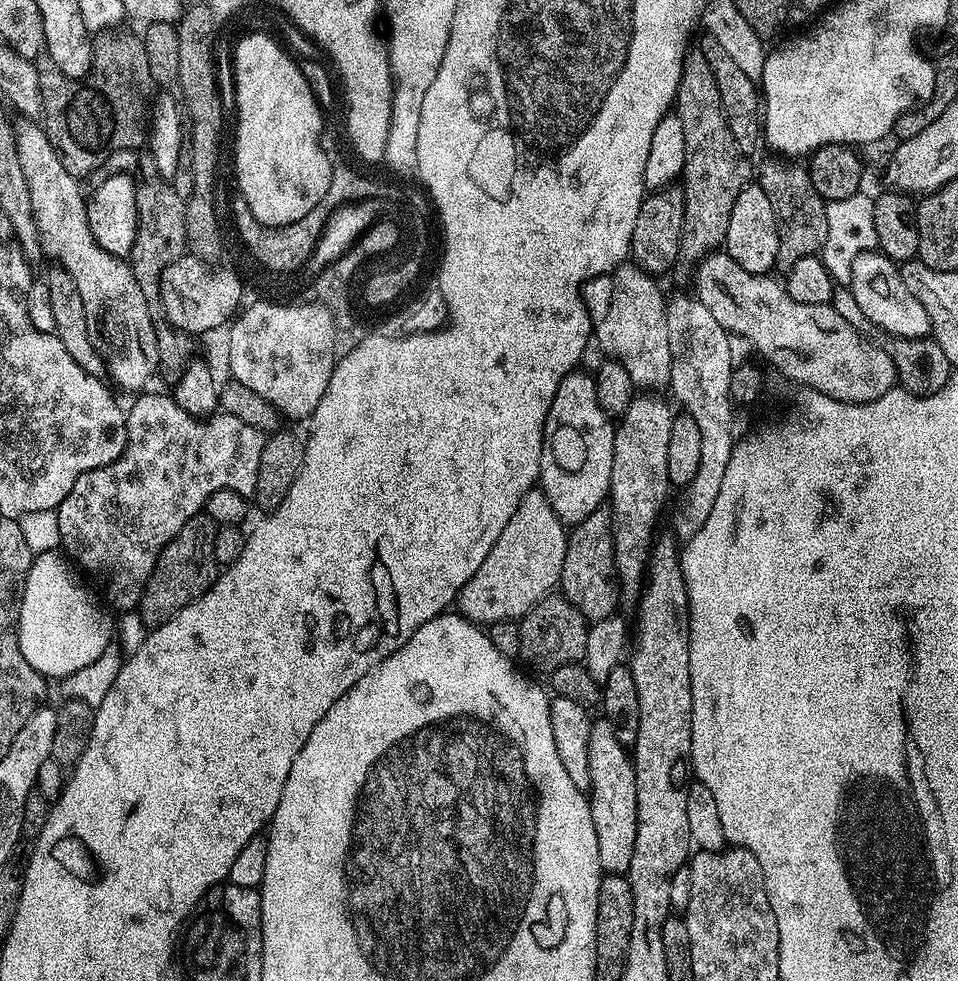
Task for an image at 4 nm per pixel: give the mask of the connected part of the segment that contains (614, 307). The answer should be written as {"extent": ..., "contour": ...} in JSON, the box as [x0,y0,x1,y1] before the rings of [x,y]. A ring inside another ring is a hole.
{"extent":[594,262,671,390],"contour":[[[625,262],[611,273],[612,293],[608,296],[608,309],[604,317],[599,317],[594,328],[594,337],[601,344],[601,350],[605,357],[617,360],[622,366],[626,366],[626,374],[630,374],[630,382],[640,390],[664,390],[671,385],[670,366],[670,334],[666,322],[666,292],[663,292],[655,284],[653,277],[642,271],[634,262]]]}

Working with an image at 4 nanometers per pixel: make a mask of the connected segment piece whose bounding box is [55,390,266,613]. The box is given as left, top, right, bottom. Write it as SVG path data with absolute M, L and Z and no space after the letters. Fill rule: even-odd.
M148 390L143 394L137 395L133 399L137 400L133 402L132 409L130 407L127 409L128 425L126 426L126 434L128 435L128 444L124 447L124 455L118 457L113 464L107 464L106 466L95 468L86 474L82 474L82 478L78 478L78 482L74 482L70 494L66 494L66 498L62 498L59 508L55 509L63 551L84 572L85 570L88 571L96 579L96 582L94 581L95 587L99 589L103 599L117 613L119 613L118 611L128 612L131 608L132 611L139 609L140 599L144 593L146 582L150 578L150 574L160 557L160 549L165 548L175 538L178 530L182 530L182 526L186 526L186 522L190 518L201 515L202 509L207 505L210 494L214 494L214 490L225 488L226 490L234 490L246 498L255 497L256 483L258 482L258 458L262 458L262 446L266 439L265 433L259 432L254 426L250 426L250 422L242 422L242 418L234 418L234 414L220 410L207 418L197 418L191 416L186 410L181 408L171 395L166 394L166 396L163 396L160 392L152 391Z

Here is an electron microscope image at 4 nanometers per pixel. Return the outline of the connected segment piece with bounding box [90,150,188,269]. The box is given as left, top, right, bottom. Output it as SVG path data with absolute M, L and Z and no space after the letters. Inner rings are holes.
M136 150L115 152L110 158L106 158L106 162L102 166L98 166L92 171L90 180L93 185L97 185L106 182L106 178L110 178L115 172L134 174L138 181L136 202L140 213L140 222L136 225L136 237L131 259L133 261L153 260L156 263L155 267L161 269L185 255L188 248L185 200L180 198L174 188L161 178L151 155L139 156L140 154Z

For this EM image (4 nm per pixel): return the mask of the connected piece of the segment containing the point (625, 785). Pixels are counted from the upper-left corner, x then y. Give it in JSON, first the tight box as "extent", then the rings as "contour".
{"extent":[587,719,638,874],"contour":[[[593,719],[588,743],[588,757],[590,758],[590,786],[587,798],[590,814],[594,818],[594,834],[598,834],[600,867],[608,874],[624,874],[630,866],[630,858],[634,858],[634,838],[638,830],[638,790],[629,749],[622,742],[618,742],[614,726],[610,726],[608,720]]]}

